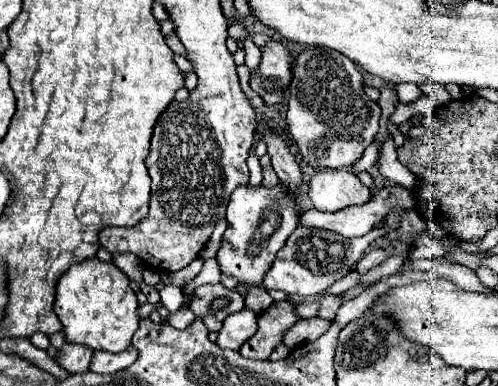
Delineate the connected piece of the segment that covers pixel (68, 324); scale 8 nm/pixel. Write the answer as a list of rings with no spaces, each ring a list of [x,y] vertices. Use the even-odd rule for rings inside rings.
[[[100,259],[74,263],[56,285],[54,311],[64,325],[66,343],[86,345],[92,351],[124,351],[138,329],[136,309],[138,301],[128,285],[128,277],[114,263],[102,263]]]

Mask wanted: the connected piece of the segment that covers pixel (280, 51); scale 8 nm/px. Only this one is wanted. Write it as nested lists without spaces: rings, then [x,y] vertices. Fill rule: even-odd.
[[[270,41],[262,51],[262,61],[256,71],[252,71],[250,87],[256,91],[266,105],[276,105],[282,101],[284,91],[290,85],[292,69],[290,69],[290,53],[278,41]]]

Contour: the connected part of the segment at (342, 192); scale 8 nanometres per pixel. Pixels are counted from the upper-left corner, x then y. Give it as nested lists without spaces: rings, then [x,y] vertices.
[[[346,169],[316,173],[308,183],[308,197],[318,211],[340,211],[370,201],[370,189]]]

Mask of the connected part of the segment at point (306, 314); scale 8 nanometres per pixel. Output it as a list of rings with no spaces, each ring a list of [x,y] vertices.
[[[302,301],[302,303],[296,303],[296,311],[298,311],[298,317],[302,317],[302,319],[316,317],[318,315],[318,301]]]

